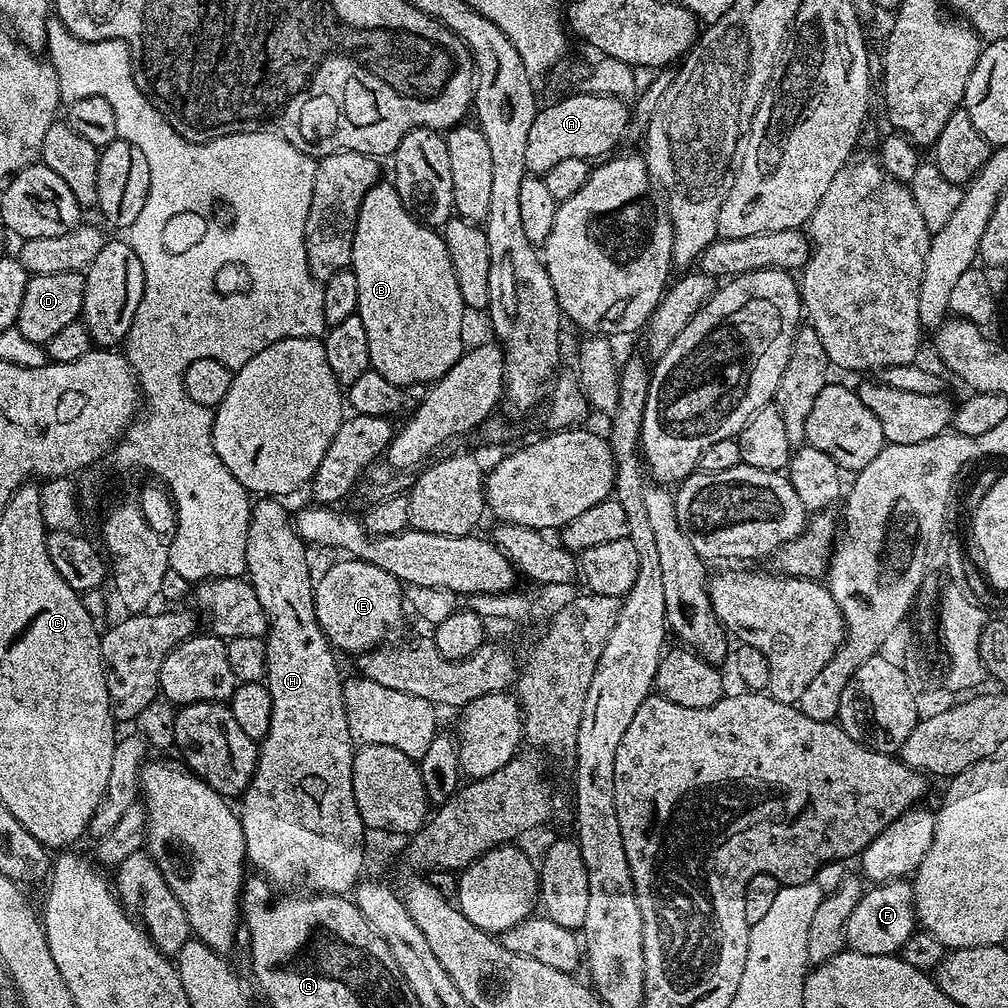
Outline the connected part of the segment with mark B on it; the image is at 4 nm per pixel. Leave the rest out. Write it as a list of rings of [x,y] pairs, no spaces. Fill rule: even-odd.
[[[377,182],[362,198],[362,206],[358,210],[358,222],[354,230],[354,250],[352,251],[352,263],[350,265],[354,278],[358,278],[358,306],[356,311],[362,318],[362,326],[366,326],[366,342],[370,342],[370,368],[371,371],[382,374],[386,382],[394,382],[401,386],[408,384],[431,385],[440,380],[458,362],[458,358],[464,355],[464,315],[466,309],[462,302],[462,293],[458,290],[458,278],[454,278],[454,266],[450,266],[450,254],[443,235],[435,228],[428,228],[419,224],[417,220],[402,206],[402,198],[398,198],[395,183]]]

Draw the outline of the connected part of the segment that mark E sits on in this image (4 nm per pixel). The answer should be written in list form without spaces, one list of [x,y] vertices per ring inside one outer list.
[[[340,558],[337,564],[330,565],[321,576],[318,576],[314,584],[316,617],[324,632],[324,637],[328,639],[333,649],[341,653],[344,651],[363,654],[377,647],[387,637],[384,635],[387,634],[388,627],[400,620],[400,591],[402,591],[402,585],[394,578],[394,574],[384,572],[378,566],[365,560]]]

